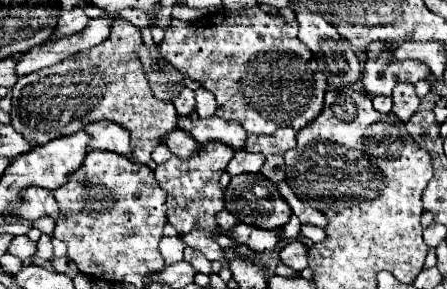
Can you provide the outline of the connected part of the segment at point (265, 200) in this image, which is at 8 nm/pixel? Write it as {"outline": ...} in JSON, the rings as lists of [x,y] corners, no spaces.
{"outline":[[[245,173],[233,177],[225,189],[225,207],[231,209],[231,213],[235,213],[235,217],[239,217],[241,223],[255,225],[261,229],[283,227],[291,215],[291,207],[287,205],[287,201],[283,201],[279,189],[271,181],[267,181],[267,177],[263,177],[261,173]]]}

